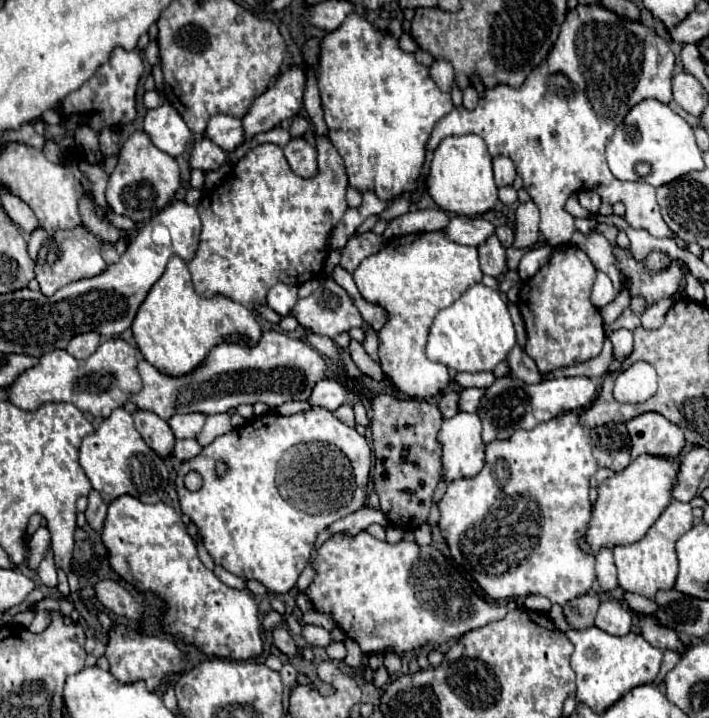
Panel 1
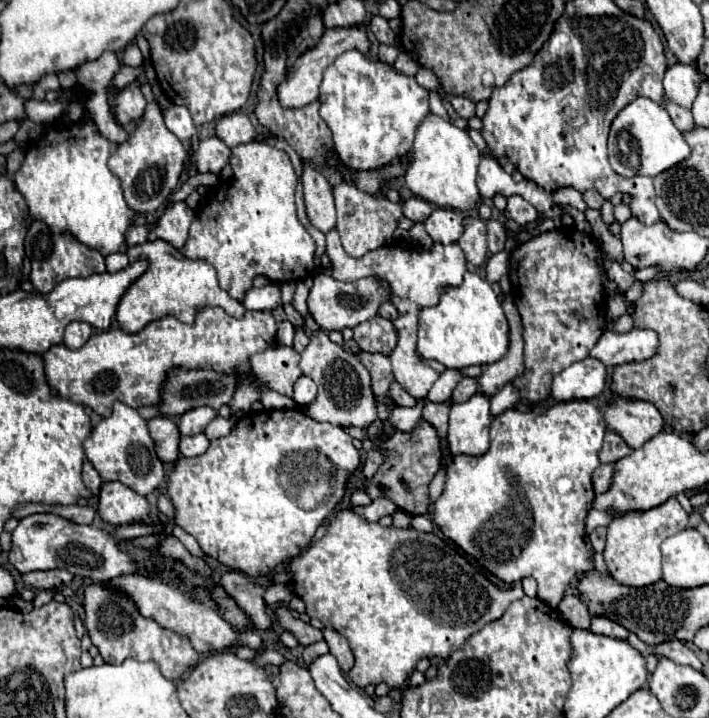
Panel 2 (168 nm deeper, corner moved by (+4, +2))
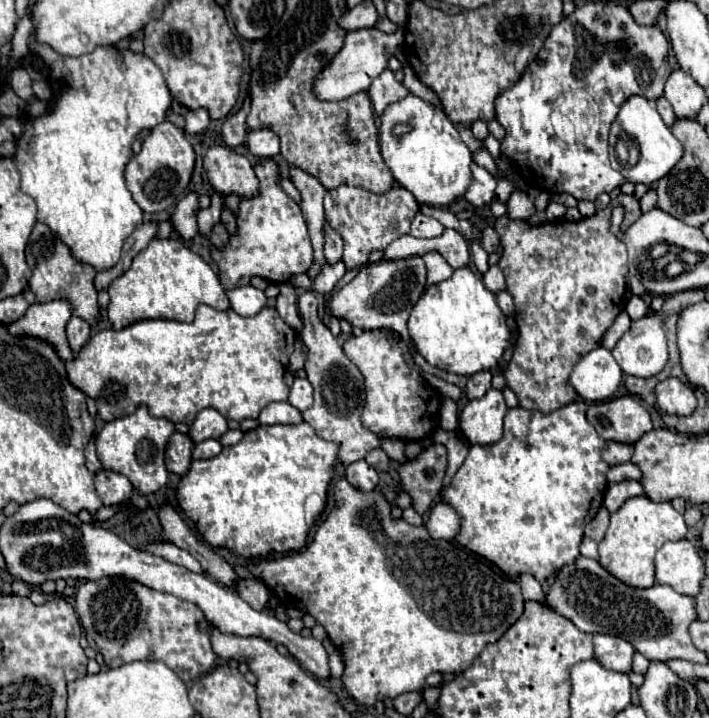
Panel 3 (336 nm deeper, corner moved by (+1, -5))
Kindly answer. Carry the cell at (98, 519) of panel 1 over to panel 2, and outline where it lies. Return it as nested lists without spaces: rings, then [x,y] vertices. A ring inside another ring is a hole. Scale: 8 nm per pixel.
[[[84,460],[82,480],[84,480],[84,484],[88,486],[88,490],[90,490],[94,496],[98,496],[98,488],[100,488],[100,484],[102,484],[102,478],[100,478],[100,474],[94,470],[94,466],[90,464],[90,460]]]

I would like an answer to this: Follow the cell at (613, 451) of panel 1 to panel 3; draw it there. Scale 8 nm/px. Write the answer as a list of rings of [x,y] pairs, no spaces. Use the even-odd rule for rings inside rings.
[[[607,441],[603,447],[603,459],[607,465],[619,465],[619,463],[627,463],[633,455],[633,445],[625,445],[625,443],[615,443],[615,441]]]

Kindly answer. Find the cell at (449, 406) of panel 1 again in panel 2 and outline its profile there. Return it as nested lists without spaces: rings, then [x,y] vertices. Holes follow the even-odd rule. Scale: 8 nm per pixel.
[[[464,376],[458,386],[454,388],[454,394],[452,394],[452,402],[466,402],[470,396],[474,396],[478,390],[478,378],[470,378],[470,376]]]

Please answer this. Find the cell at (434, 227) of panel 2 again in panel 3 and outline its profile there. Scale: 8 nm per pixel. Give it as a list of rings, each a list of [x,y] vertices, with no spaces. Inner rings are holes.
[[[417,213],[413,223],[411,223],[411,235],[413,237],[423,237],[423,239],[431,239],[431,237],[439,237],[441,233],[445,231],[445,227],[433,219],[433,217],[427,217],[423,213]]]

